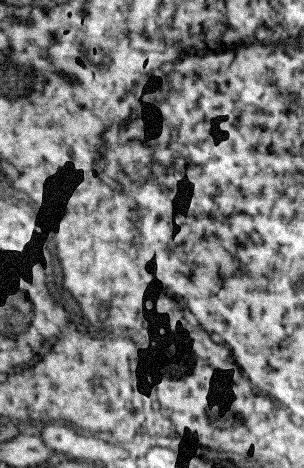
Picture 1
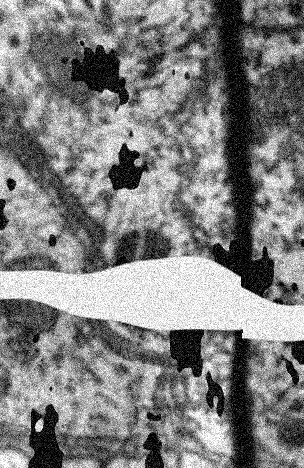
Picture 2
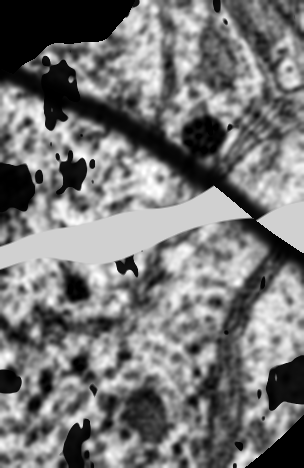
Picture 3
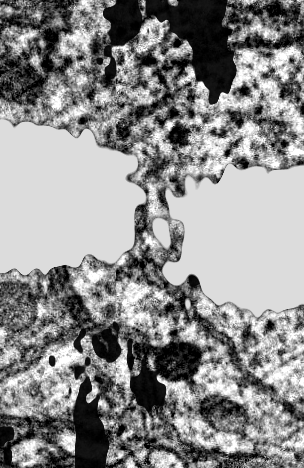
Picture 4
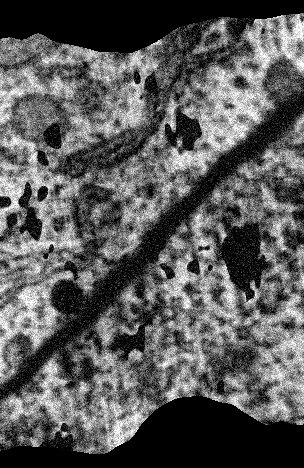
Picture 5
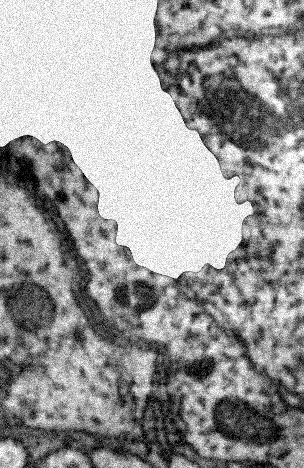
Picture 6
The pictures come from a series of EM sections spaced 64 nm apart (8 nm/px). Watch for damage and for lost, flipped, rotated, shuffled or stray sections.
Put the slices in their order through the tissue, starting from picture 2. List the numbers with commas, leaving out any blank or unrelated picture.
2, 6, 3, 4, 1, 5

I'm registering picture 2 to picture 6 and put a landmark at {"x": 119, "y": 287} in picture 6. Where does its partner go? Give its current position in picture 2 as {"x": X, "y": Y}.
{"x": 128, "y": 242}

